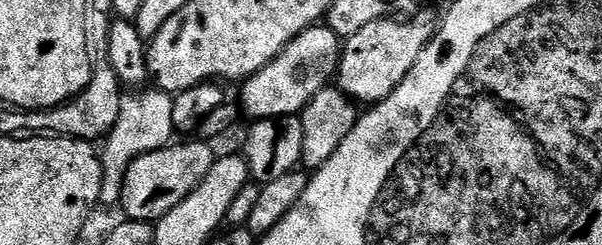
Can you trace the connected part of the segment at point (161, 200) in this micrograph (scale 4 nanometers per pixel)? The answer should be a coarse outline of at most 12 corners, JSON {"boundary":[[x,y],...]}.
{"boundary":[[200,138],[134,158],[119,207],[162,219],[218,159]]}

